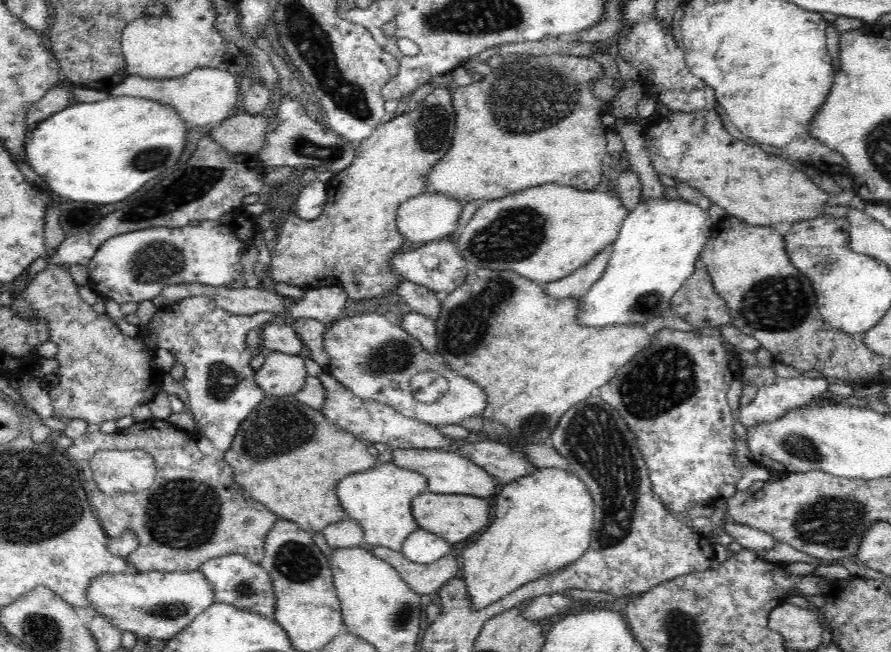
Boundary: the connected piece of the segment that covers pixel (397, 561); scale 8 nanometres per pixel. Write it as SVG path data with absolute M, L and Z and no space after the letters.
M385 546L368 547L368 549L372 555L386 560L386 563L400 574L406 585L420 597L438 593L446 582L460 575L458 559L450 553L437 562L424 565L410 562L410 559L406 559L401 551L390 550Z

